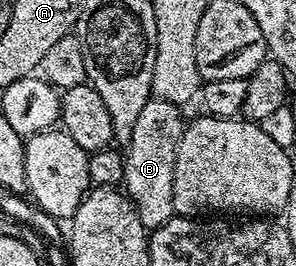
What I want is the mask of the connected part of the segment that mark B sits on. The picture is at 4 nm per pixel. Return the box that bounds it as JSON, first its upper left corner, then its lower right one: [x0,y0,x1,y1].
[123,98,186,229]

